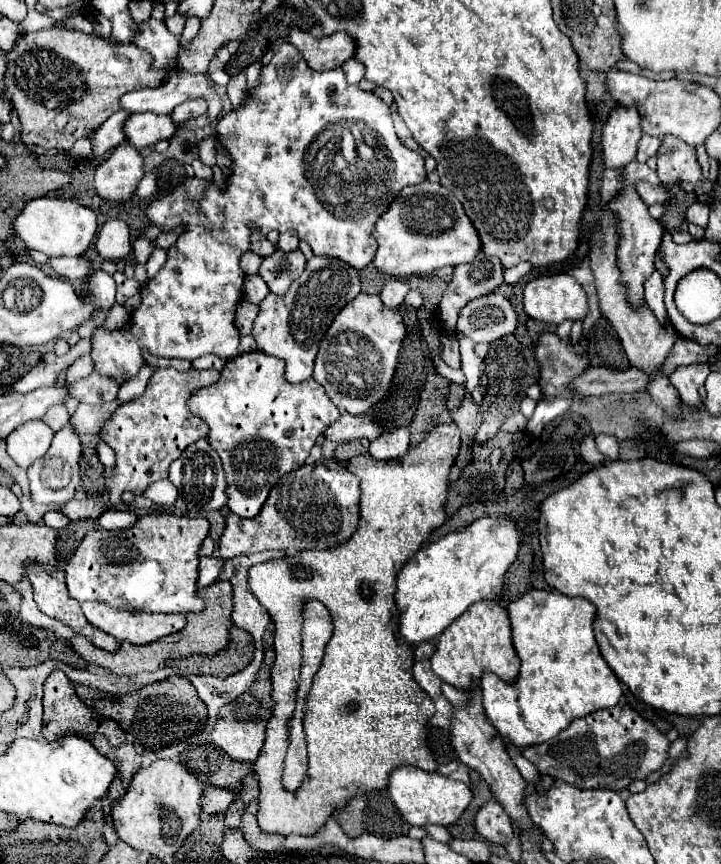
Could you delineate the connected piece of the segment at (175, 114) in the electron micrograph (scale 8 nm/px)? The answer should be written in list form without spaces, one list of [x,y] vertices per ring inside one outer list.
[[[187,101],[187,103],[181,103],[177,109],[173,109],[171,113],[171,119],[175,121],[175,123],[185,123],[185,121],[189,121],[189,119],[195,119],[195,117],[199,117],[199,115],[203,115],[207,111],[207,105],[205,105],[205,101]]]

